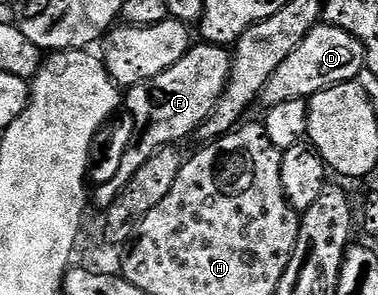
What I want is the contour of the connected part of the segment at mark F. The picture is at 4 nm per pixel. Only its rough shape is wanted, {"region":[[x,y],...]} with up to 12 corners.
{"region":[[195,43],[148,84],[130,86],[135,124],[107,209],[154,153],[192,136],[230,74],[224,46]]}

